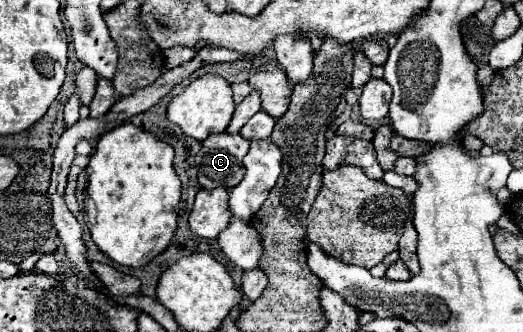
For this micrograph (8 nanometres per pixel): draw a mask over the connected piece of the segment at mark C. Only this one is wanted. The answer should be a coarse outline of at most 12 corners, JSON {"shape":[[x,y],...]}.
{"shape":[[210,134],[196,154],[200,186],[234,188],[250,142]]}

